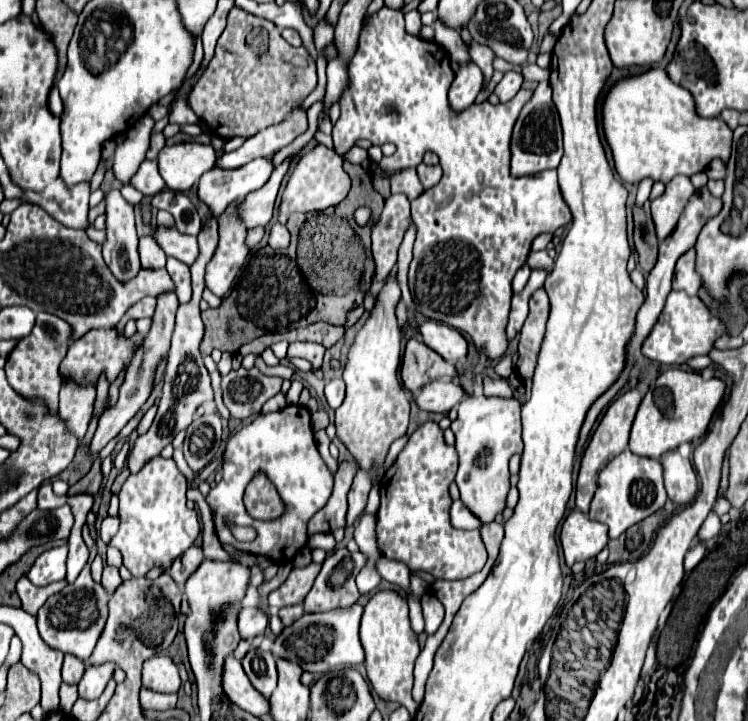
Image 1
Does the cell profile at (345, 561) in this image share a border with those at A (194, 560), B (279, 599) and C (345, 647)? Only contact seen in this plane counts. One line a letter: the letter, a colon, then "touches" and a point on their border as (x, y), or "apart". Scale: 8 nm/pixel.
A: apart
B: touches (312, 585)
C: touches (330, 610)

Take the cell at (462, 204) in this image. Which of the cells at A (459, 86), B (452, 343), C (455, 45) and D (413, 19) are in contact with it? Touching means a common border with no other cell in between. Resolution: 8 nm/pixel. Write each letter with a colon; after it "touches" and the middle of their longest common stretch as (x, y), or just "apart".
A: touches (448, 100)
B: touches (444, 324)
C: touches (443, 49)
D: touches (408, 31)

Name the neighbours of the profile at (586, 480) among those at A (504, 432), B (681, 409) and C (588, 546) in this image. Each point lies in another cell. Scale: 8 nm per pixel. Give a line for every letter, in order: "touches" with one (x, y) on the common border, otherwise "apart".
A: apart
B: touches (633, 420)
C: touches (581, 511)

